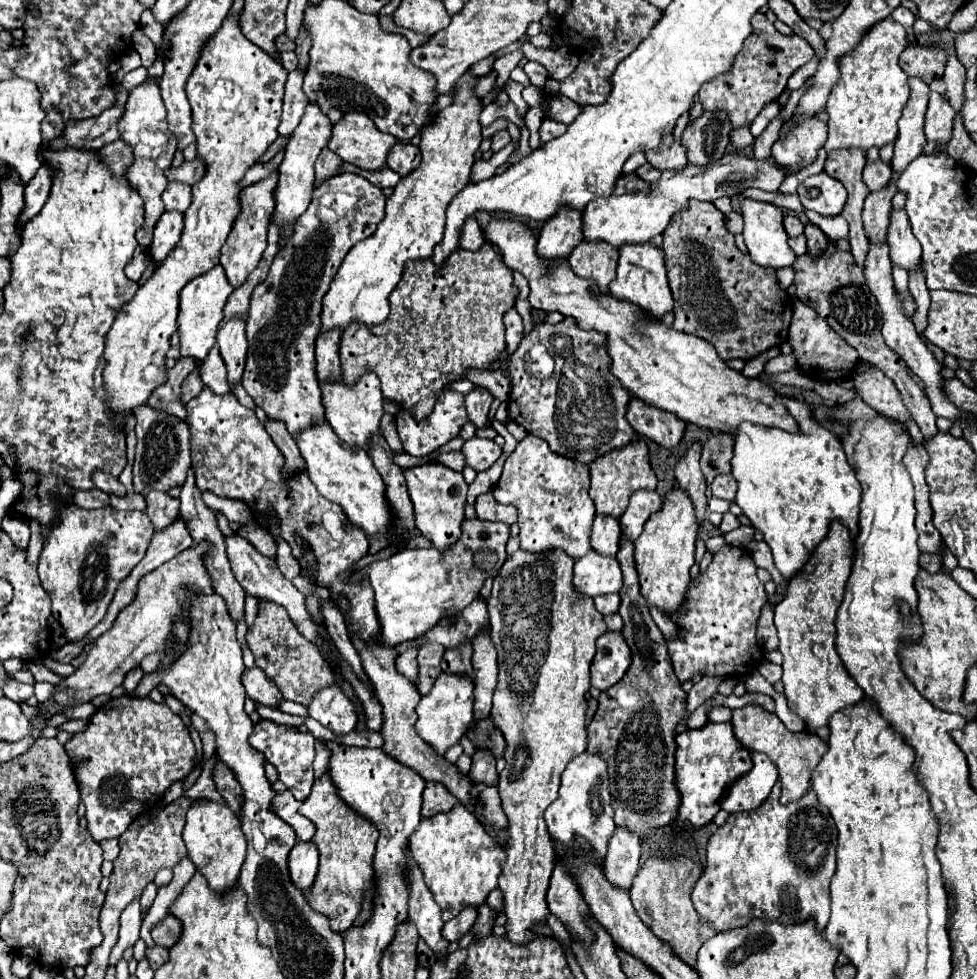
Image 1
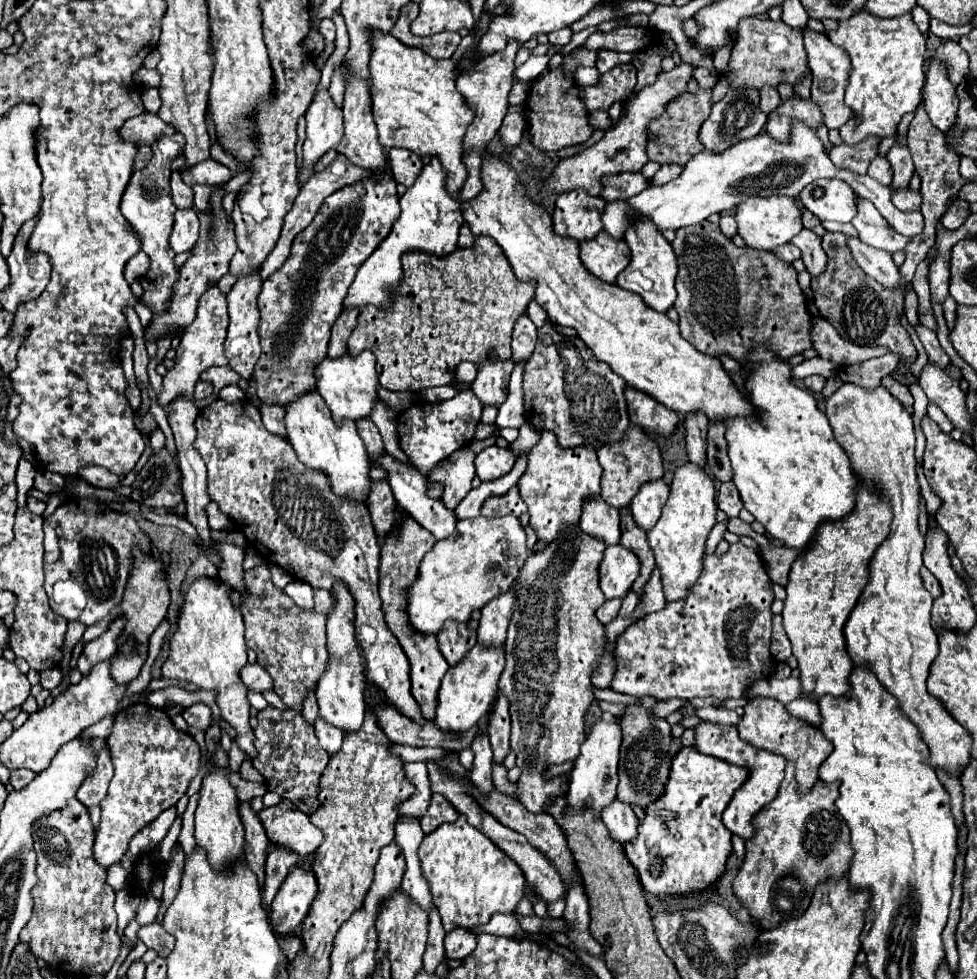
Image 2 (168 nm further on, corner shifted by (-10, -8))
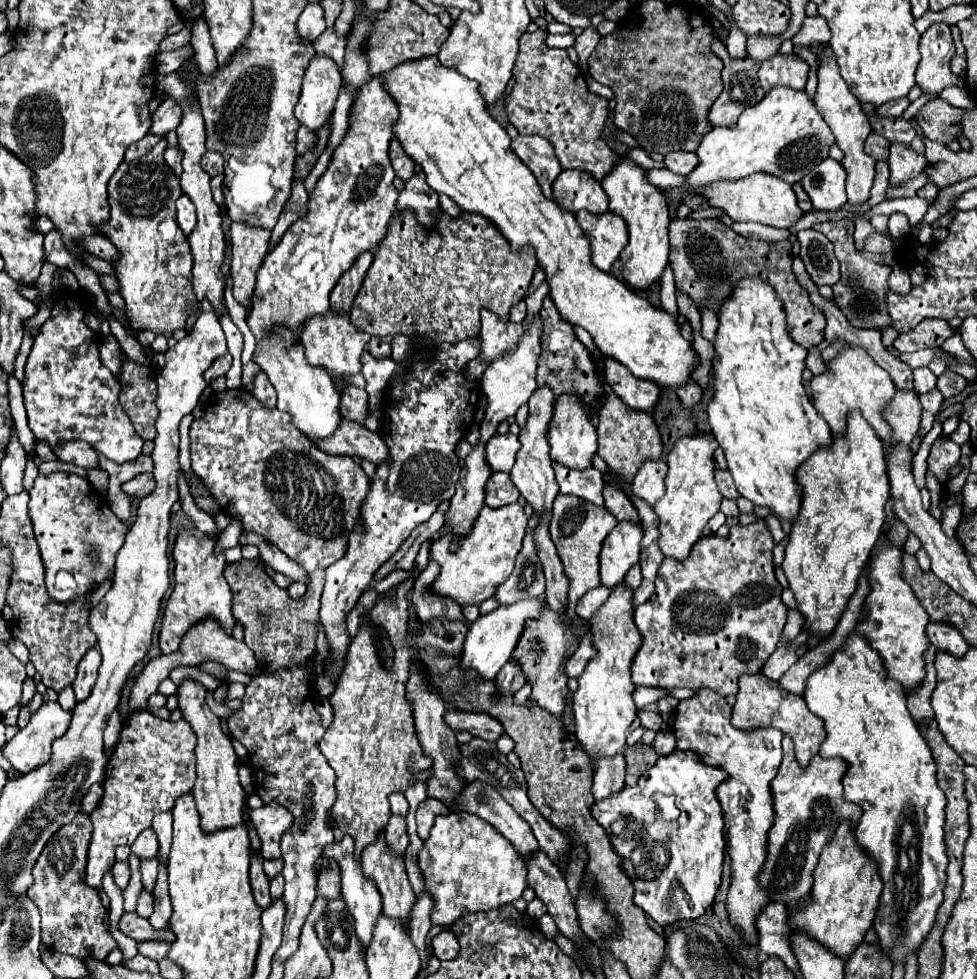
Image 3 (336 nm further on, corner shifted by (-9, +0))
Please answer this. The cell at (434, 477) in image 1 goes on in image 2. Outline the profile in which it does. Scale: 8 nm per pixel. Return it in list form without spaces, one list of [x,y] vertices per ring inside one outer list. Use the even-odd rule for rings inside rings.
[[[385,454],[381,456],[381,460],[371,460],[373,466],[379,466],[387,472],[387,482],[395,494],[395,500],[397,504],[407,510],[411,514],[413,520],[417,520],[425,530],[429,530],[437,540],[443,540],[443,538],[449,538],[449,536],[457,536],[457,530],[455,530],[455,524],[457,524],[457,518],[455,518],[455,512],[445,508],[445,504],[441,500],[433,500],[427,496],[427,484],[425,484],[425,478],[415,472],[411,466],[407,466],[405,462],[399,462],[397,458]]]

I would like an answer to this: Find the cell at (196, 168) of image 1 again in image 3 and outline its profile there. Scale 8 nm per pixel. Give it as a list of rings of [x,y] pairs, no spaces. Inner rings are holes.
[[[206,152],[202,156],[202,168],[204,172],[208,172],[210,176],[218,176],[224,172],[224,158],[218,152]]]

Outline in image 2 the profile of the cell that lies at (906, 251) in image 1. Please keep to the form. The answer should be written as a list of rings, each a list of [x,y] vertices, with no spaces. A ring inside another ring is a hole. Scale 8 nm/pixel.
[[[903,188],[901,192],[891,192],[891,200],[899,210],[919,210],[921,208],[921,192],[913,192],[911,188]]]

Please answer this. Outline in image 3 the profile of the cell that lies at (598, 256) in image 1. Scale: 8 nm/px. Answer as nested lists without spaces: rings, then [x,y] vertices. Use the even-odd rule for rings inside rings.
[[[578,212],[576,220],[590,240],[592,264],[604,272],[610,272],[612,264],[618,260],[622,248],[628,244],[628,228],[624,220],[606,212],[604,216],[588,216]]]

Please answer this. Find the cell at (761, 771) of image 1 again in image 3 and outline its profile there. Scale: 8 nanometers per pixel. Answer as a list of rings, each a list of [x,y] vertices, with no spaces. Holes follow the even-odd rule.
[[[698,690],[698,694],[694,698],[682,700],[680,706],[674,712],[674,734],[676,734],[676,748],[678,750],[692,750],[696,752],[706,764],[718,764],[720,768],[724,768],[730,778],[720,784],[720,788],[716,788],[716,796],[718,802],[722,806],[724,812],[724,834],[726,834],[726,846],[728,852],[732,856],[732,884],[730,884],[730,892],[728,892],[728,914],[732,924],[746,934],[746,940],[750,944],[756,944],[756,916],[760,914],[760,910],[768,904],[768,894],[764,894],[764,890],[758,886],[756,882],[756,874],[760,872],[764,858],[766,858],[766,834],[768,828],[772,826],[774,820],[774,812],[772,812],[772,802],[770,802],[770,782],[778,772],[778,766],[782,762],[782,734],[778,730],[738,730],[730,724],[730,706],[728,702],[708,690]]]

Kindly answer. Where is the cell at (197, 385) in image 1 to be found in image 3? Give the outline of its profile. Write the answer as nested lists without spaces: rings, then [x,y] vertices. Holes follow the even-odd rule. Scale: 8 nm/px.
[[[228,354],[228,356],[222,356],[220,360],[216,360],[208,370],[206,370],[206,382],[208,384],[212,384],[218,376],[222,376],[222,374],[226,374],[228,370],[230,370],[230,366],[232,366],[232,356]]]

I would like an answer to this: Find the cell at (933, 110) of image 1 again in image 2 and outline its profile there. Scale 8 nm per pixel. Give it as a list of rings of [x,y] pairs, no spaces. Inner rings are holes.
[[[931,58],[923,86],[923,106],[941,132],[947,132],[949,126],[955,124],[957,102],[957,88],[947,76],[947,64]]]

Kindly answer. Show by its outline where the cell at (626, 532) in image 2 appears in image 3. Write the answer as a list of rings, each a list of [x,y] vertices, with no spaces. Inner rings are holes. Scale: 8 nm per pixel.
[[[610,484],[604,486],[604,504],[606,508],[616,516],[616,520],[630,520],[634,524],[640,522],[638,518],[638,512],[632,504],[632,500],[620,490],[620,488],[612,488]]]

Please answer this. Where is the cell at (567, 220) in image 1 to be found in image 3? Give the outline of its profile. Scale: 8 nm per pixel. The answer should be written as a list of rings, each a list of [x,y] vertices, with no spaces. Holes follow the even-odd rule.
[[[562,170],[552,184],[552,192],[554,202],[572,214],[580,210],[596,216],[608,212],[608,196],[600,182],[594,180],[594,176],[588,176],[588,172]]]

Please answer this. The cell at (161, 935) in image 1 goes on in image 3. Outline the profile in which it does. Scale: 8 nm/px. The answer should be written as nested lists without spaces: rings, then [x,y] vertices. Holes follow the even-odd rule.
[[[136,912],[132,914],[122,914],[120,918],[120,930],[134,938],[136,942],[142,942],[142,940],[164,940],[164,942],[172,942],[174,940],[174,932],[170,928],[162,928],[162,930],[156,930],[148,918],[142,918],[138,916]]]

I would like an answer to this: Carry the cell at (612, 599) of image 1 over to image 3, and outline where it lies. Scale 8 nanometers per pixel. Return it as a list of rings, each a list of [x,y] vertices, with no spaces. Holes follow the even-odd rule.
[[[598,586],[598,588],[594,588],[592,592],[586,592],[586,596],[582,596],[580,604],[576,606],[578,616],[584,618],[586,622],[592,620],[592,616],[596,614],[596,610],[608,600],[610,592],[612,592],[612,590],[610,590],[610,588],[604,588],[604,586]]]

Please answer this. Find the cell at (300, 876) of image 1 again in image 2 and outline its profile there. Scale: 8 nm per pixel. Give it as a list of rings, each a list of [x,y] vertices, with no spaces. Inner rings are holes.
[[[295,866],[289,872],[285,884],[281,884],[271,904],[269,910],[271,930],[277,936],[293,934],[301,926],[315,896],[317,896],[317,880],[313,872]]]

